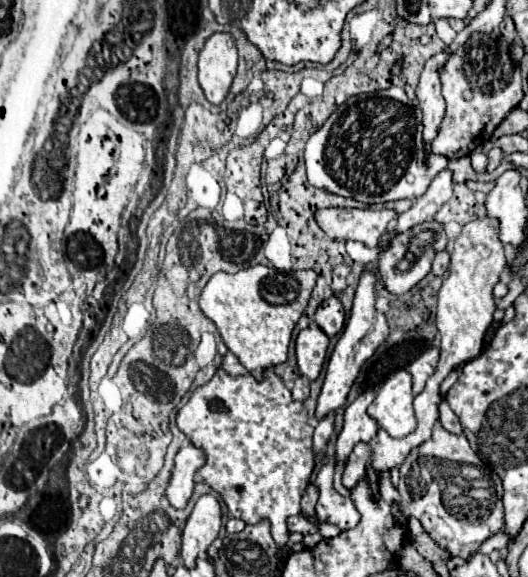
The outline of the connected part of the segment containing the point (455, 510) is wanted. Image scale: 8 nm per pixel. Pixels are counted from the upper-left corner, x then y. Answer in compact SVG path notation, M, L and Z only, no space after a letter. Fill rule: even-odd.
M440 423L434 425L432 437L410 451L402 463L398 491L404 501L404 515L416 517L426 533L454 557L468 559L490 535L502 529L502 481L494 471L492 479L488 477L484 463L470 449L464 435L448 433ZM442 491L448 491L448 509L442 503Z

